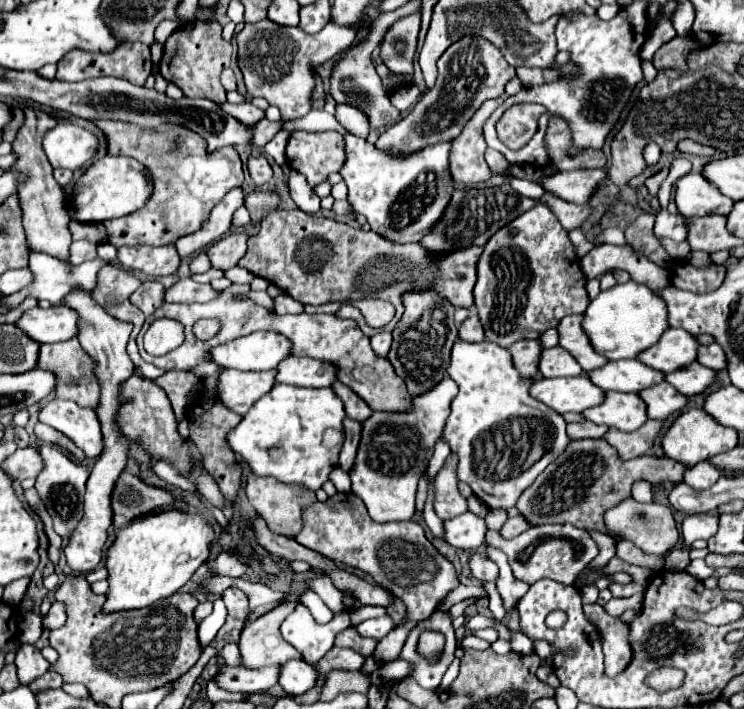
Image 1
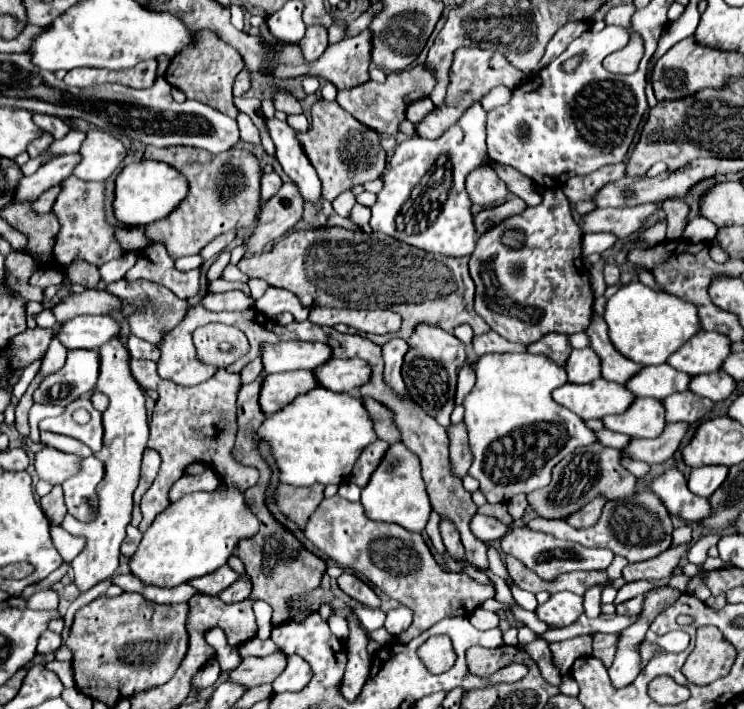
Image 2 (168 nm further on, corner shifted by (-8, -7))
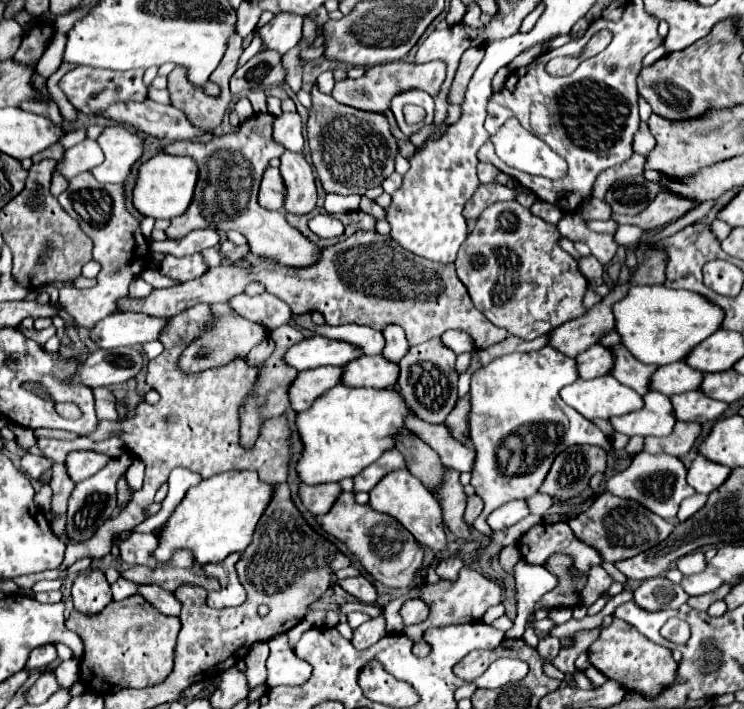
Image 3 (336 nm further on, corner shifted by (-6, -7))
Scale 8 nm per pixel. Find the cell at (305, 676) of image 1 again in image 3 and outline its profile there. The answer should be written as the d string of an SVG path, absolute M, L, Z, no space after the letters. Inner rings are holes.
M286 634L274 636L268 644L270 644L270 658L266 662L268 686L278 686L278 684L298 686L310 678L312 666L294 656L292 648L288 646Z

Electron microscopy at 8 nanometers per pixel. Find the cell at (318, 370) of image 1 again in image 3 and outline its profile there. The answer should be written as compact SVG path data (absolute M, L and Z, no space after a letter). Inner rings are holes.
M360 356L344 368L342 384L366 388L392 388L398 382L400 366L384 356Z

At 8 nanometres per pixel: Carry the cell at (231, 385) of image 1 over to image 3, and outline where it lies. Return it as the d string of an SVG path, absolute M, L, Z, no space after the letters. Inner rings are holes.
M320 366L314 370L302 370L290 386L290 404L296 412L308 410L326 388L334 388L342 380L342 368Z

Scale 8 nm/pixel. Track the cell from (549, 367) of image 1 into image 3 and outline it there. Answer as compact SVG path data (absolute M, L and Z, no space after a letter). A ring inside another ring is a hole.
M594 344L592 348L588 348L580 356L576 356L576 362L578 362L580 378L588 380L588 378L598 378L598 376L610 374L612 362L616 362L616 358L612 356L612 348Z

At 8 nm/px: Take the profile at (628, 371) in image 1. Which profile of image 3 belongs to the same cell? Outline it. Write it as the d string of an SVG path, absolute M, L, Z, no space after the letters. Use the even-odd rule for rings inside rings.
M686 362L666 364L656 370L652 376L652 390L674 396L691 390L698 390L704 380L704 372L688 366Z

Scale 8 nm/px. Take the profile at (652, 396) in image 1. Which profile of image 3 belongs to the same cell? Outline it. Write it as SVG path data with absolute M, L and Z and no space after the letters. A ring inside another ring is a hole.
M702 390L676 394L670 400L674 404L676 420L684 420L684 422L700 422L700 424L714 422L728 408L726 402L714 400L714 398L706 396Z

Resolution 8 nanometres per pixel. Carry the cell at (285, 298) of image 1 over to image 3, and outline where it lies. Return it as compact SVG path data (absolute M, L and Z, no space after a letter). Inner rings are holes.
M264 292L260 296L248 296L248 294L234 296L230 300L230 306L236 314L268 328L268 332L276 330L278 326L286 324L292 318L288 304L284 304L280 298L276 298L268 292Z

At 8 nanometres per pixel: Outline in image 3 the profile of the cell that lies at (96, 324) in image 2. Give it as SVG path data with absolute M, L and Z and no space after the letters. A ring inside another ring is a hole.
M114 312L94 324L92 338L100 344L100 348L136 346L158 340L166 324L168 318L160 316L148 316L142 312Z

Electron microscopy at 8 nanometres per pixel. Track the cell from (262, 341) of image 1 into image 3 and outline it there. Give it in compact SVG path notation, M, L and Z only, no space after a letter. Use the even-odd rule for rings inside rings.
M314 336L304 338L300 344L292 346L286 354L286 362L296 370L308 370L320 366L346 366L360 356L362 350L356 344Z

